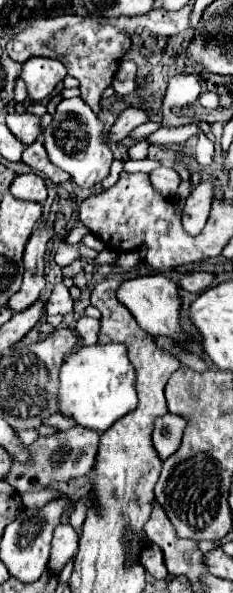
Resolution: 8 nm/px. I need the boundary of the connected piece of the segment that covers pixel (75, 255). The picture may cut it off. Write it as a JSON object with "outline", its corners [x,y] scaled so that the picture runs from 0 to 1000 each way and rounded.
{"outline":[[[262,406],[253,420],[245,420],[245,427],[236,427],[236,444],[245,444],[253,450],[288,450],[288,447],[305,447],[322,437],[339,437],[339,433],[399,438],[416,430],[416,423],[373,420],[373,417],[356,417],[348,410],[339,410],[339,413],[288,413],[279,406]]]}

